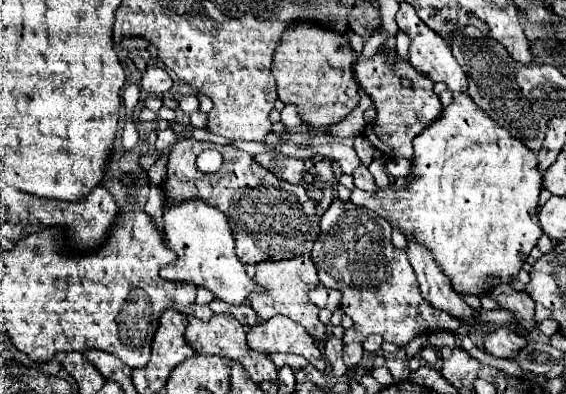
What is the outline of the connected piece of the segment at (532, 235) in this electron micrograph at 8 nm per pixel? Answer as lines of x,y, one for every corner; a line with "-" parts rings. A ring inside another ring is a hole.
454,93
454,101
444,107
440,119
414,139
412,175
416,177
410,177
402,191
388,191
392,195
386,203
388,207
378,207
378,193
366,193
362,189
352,189
350,203
378,213
392,227
400,229
404,237
414,237
430,249
456,293
480,297
500,283
512,283
524,265
524,257
528,257
542,235
542,229
530,217
530,211
538,207
538,195
542,191
542,177
536,165
534,151
522,141
512,139
506,129
486,117
468,95

